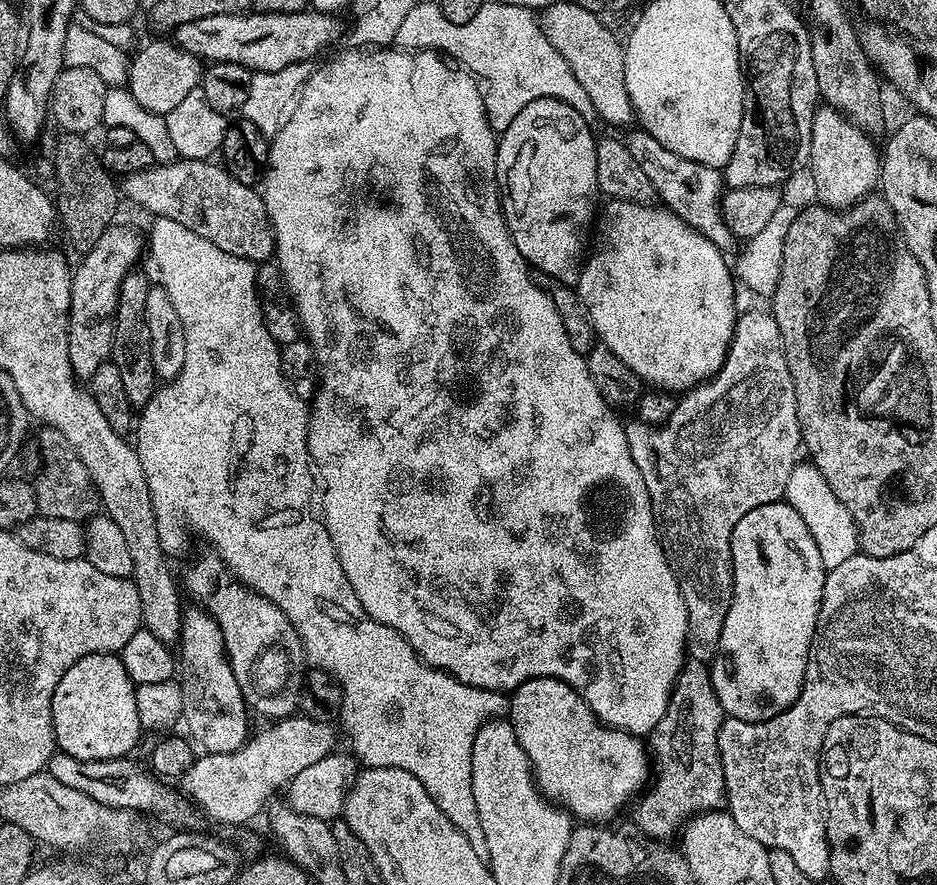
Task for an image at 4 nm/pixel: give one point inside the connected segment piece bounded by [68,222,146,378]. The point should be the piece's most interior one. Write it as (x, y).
(95, 282)

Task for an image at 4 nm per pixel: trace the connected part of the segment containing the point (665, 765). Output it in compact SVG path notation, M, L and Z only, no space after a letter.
M685 659L674 682L666 714L662 714L662 722L658 722L650 733L650 764L655 772L654 779L630 808L631 823L652 840L671 841L671 836L673 839L693 816L717 811L725 803L724 775L718 754L718 730L724 719L718 694L714 694L709 665L703 660Z

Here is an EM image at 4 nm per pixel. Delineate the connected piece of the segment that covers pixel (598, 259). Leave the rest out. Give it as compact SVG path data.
M609 199L608 205L601 207L598 212L598 219L594 224L594 235L590 240L590 251L580 269L580 282L578 291L580 291L580 300L584 303L584 312L588 315L588 320L592 323L592 328L596 331L596 336L601 345L609 348L645 385L661 392L671 394L683 394L689 388L695 388L696 385L712 379L716 371L724 364L724 358L728 353L728 347L732 341L732 331L736 325L738 307L736 308L736 288L734 283L734 272L724 261L725 253L714 242L710 242L700 232L696 232L682 218L678 218L674 213L669 212L663 206L654 208L651 203L635 204L630 201Z

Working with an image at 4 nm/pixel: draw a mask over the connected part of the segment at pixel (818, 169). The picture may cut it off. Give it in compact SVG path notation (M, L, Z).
M827 106L817 107L812 119L810 134L810 169L812 168L812 184L816 187L815 199L826 208L848 208L864 197L873 195L874 189L880 184L881 153L872 145L873 137L853 124L847 116Z

